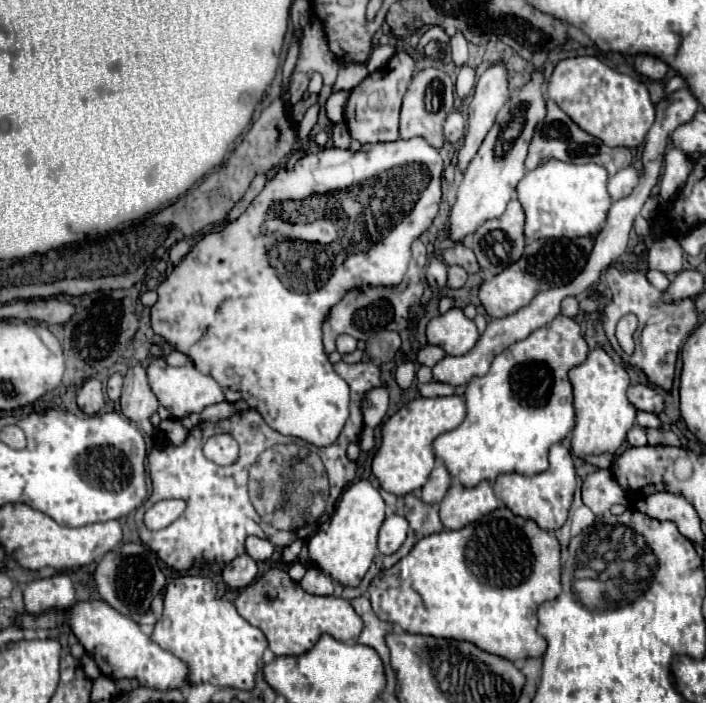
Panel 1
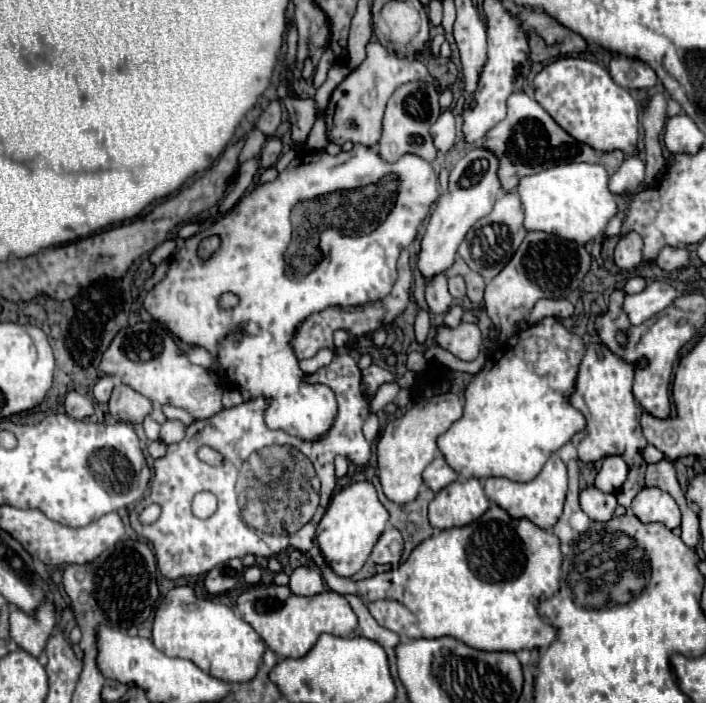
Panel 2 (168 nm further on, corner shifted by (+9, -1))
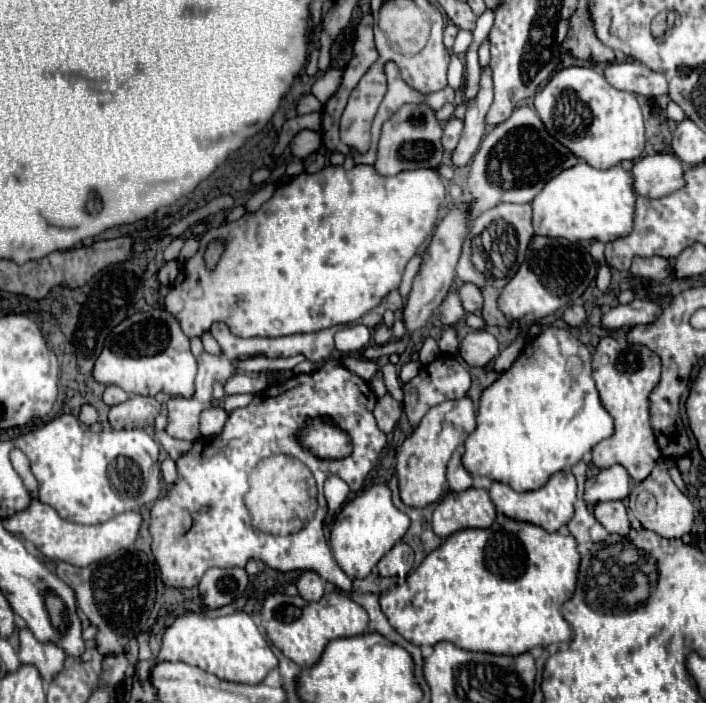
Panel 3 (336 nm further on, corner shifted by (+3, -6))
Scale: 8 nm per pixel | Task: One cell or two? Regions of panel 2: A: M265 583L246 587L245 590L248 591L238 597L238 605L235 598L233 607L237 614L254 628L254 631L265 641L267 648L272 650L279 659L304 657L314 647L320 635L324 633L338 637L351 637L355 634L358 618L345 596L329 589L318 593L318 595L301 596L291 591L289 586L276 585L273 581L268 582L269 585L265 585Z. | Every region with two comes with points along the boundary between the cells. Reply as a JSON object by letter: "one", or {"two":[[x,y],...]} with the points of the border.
{"A":"one"}

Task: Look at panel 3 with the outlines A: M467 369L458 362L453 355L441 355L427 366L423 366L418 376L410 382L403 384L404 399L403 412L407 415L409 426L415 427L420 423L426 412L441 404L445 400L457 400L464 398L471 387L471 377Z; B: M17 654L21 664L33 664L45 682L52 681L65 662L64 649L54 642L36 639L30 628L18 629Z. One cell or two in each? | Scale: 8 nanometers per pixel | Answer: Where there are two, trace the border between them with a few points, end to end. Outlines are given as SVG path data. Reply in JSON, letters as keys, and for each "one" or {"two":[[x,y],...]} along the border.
{"A":"one","B":"one"}

